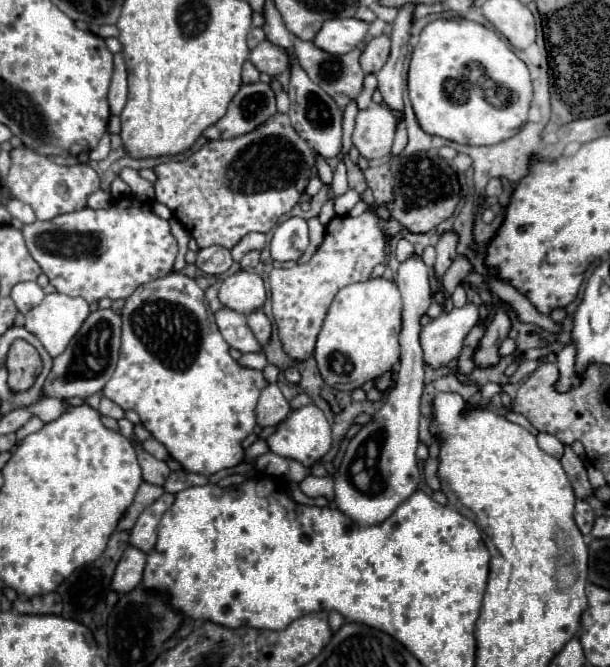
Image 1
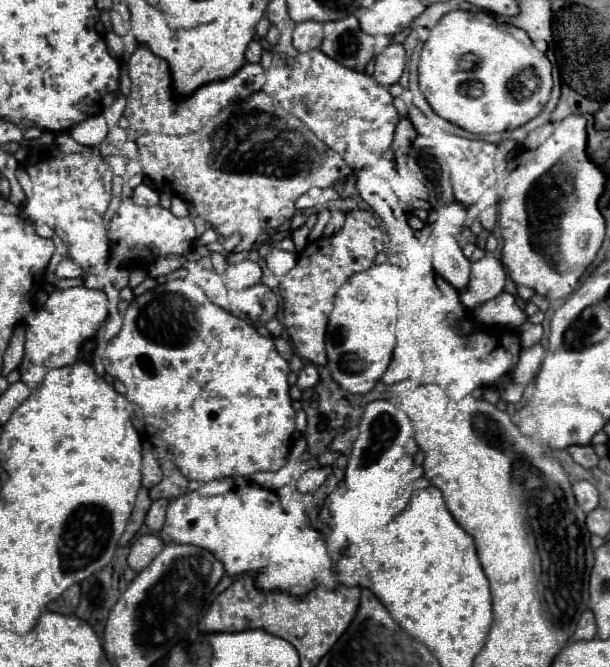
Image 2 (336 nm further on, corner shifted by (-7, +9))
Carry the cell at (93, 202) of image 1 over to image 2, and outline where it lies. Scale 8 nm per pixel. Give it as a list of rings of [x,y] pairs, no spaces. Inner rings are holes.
[[[140,184],[140,186],[136,186],[136,188],[132,190],[130,200],[132,200],[134,204],[152,206],[152,204],[158,204],[158,192],[152,190],[152,188],[148,188],[148,186],[144,186],[144,184]]]

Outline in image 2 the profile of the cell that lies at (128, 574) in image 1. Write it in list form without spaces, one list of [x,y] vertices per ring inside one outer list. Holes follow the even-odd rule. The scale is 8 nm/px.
[[[144,534],[138,536],[130,548],[128,554],[128,566],[134,572],[142,572],[150,560],[154,560],[154,556],[158,556],[158,552],[164,548],[164,542],[156,536],[156,534]]]

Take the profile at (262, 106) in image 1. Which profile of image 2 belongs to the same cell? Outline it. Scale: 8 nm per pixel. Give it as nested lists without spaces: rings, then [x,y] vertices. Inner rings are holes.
[[[138,48],[130,60],[128,60],[128,76],[132,80],[132,92],[126,100],[126,110],[124,116],[128,118],[128,124],[134,132],[162,132],[162,134],[190,134],[200,130],[210,118],[214,118],[220,110],[230,106],[232,102],[244,102],[256,92],[262,90],[266,84],[266,76],[260,64],[250,64],[246,62],[234,76],[222,80],[222,82],[212,82],[202,88],[198,88],[192,96],[184,100],[172,100],[170,92],[170,74],[168,74],[168,64],[154,56],[148,48]]]

